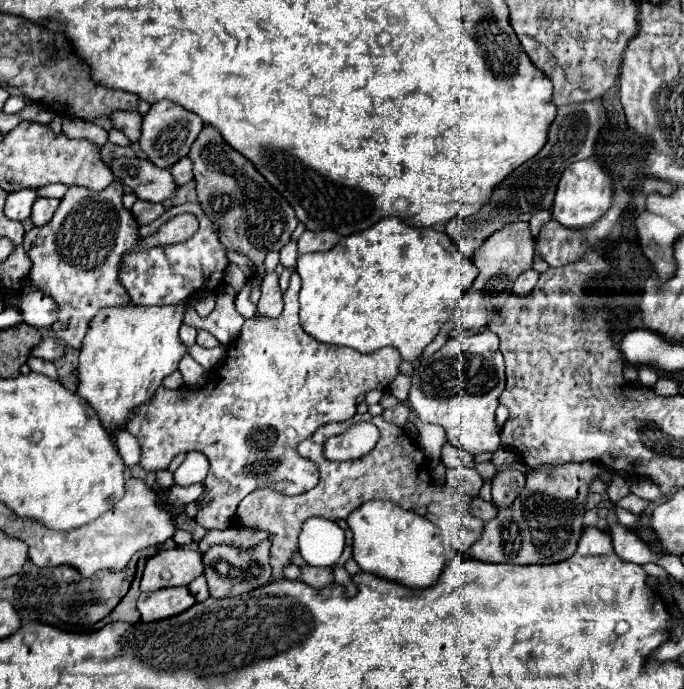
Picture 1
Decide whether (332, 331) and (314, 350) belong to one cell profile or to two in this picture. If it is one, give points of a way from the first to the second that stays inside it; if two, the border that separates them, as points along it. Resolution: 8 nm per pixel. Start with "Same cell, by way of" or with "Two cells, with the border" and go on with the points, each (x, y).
Two cells, with the border (300, 308), (298, 317), (303, 330), (307, 334), (321, 342), (334, 344), (335, 346), (346, 346), (361, 352), (361, 354), (365, 354)

